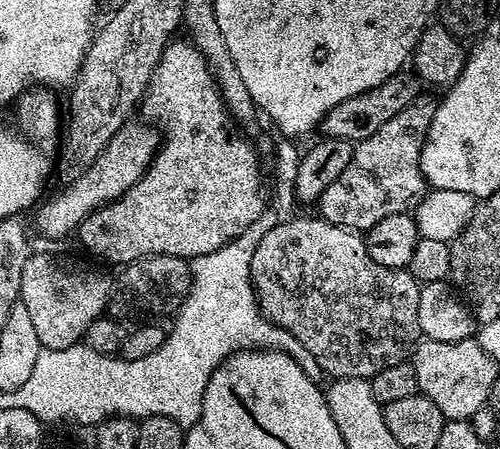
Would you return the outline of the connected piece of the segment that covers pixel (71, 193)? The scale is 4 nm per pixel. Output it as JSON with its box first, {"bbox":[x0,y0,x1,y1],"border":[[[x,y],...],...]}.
{"bbox":[34,123,160,240],"border":[[[127,123],[120,126],[120,130],[116,130],[108,147],[96,158],[96,162],[92,162],[92,166],[80,178],[71,181],[64,192],[37,209],[38,218],[34,224],[44,239],[62,240],[65,236],[73,237],[78,227],[96,209],[111,204],[113,200],[119,200],[128,190],[132,190],[136,182],[140,182],[142,175],[150,169],[150,164],[157,156],[160,147],[160,136],[155,125],[145,123]]]}

